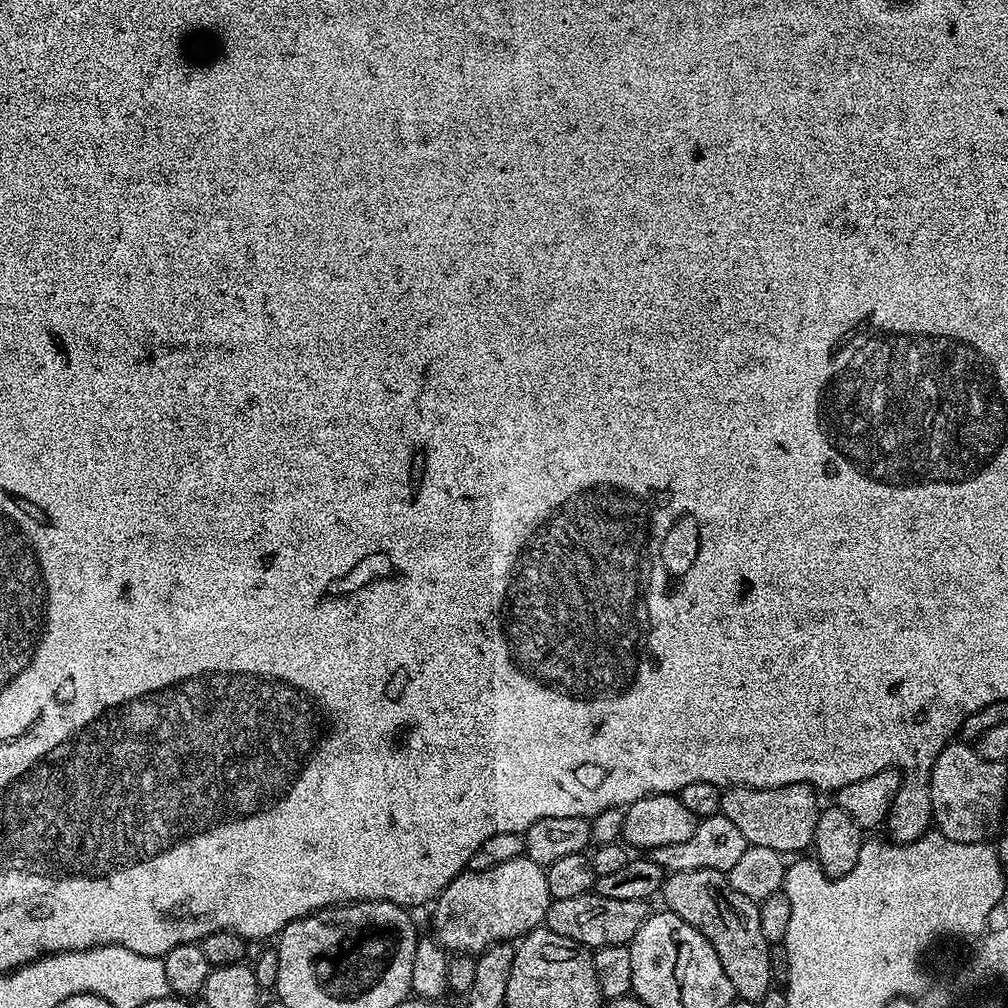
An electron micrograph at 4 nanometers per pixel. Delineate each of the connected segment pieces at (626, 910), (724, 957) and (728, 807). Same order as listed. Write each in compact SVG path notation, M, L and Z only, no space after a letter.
M595 890L578 894L578 898L558 898L546 910L544 924L554 934L570 938L589 950L602 946L631 944L634 934L650 915L649 905L643 900L623 900L622 898L602 898Z
M695 868L665 875L662 885L663 896L663 907L667 911L678 914L682 922L690 922L690 926L694 926L694 930L701 932L710 942L710 946L714 946L714 954L718 954L718 962L722 962L722 970L726 970L726 978L730 978L732 991L739 999L759 1002L768 992L773 991L774 981L770 966L772 948L766 934L762 934L762 921L758 918L759 903L746 898L746 894L738 894L738 890L730 886L725 873L718 870Z
M791 784L790 786L778 786L777 788L746 788L743 786L728 786L720 793L720 815L730 818L730 822L734 822L734 826L738 826L738 830L742 830L742 838L745 845L748 846L766 846L766 850L774 850L781 854L789 854L788 852L796 852L792 854L800 854L803 848L806 850L812 848L812 839L814 838L814 830L818 826L818 818L822 811L822 804L816 801L818 797L817 789L812 788L808 784Z

